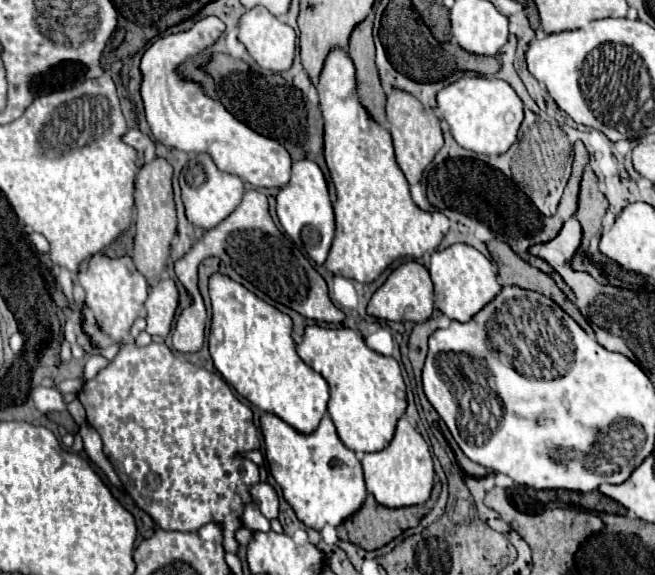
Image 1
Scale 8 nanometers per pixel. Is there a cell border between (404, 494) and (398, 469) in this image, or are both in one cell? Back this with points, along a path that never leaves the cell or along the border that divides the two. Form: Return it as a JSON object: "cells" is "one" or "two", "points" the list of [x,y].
{"cells":"one","points":[[402,482]]}

